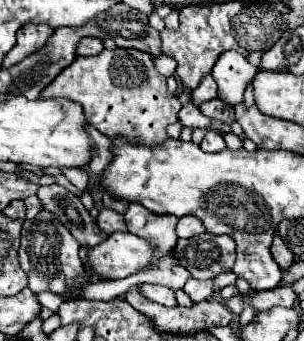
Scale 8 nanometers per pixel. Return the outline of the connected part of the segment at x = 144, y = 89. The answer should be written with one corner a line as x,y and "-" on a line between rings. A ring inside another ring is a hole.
115,48
97,56
77,56
43,92
41,98
67,98
83,106
85,118
105,136
123,136
159,144
167,138
167,126
177,122
179,100
167,92
165,76
155,68
153,56
141,50

